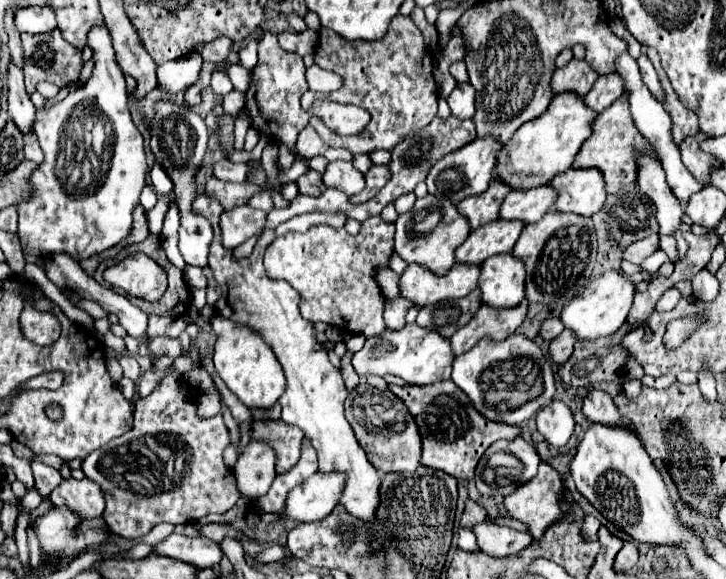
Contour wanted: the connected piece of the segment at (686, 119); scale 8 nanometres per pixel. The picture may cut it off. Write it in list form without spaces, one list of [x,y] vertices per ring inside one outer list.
[[[647,49],[647,55],[653,61],[653,65],[657,69],[657,75],[659,75],[659,81],[661,81],[665,93],[667,93],[667,103],[663,107],[673,117],[673,139],[675,139],[675,143],[681,143],[685,137],[689,137],[689,135],[693,135],[693,133],[699,131],[699,127],[697,127],[697,115],[689,113],[689,109],[685,109],[679,103],[679,99],[677,99],[677,95],[675,95],[675,91],[673,91],[673,87],[669,83],[669,77],[665,75],[665,71],[663,71],[663,67],[659,63],[657,51],[655,49]]]

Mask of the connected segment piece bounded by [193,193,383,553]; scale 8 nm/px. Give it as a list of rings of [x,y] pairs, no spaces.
[[[205,193],[195,197],[193,201],[193,211],[206,217],[214,229],[215,237],[213,243],[209,247],[209,265],[211,271],[217,279],[217,283],[221,281],[221,299],[217,301],[217,311],[221,311],[225,317],[229,317],[231,321],[235,321],[237,325],[245,325],[251,327],[255,333],[259,333],[263,337],[263,341],[273,349],[277,361],[283,367],[285,379],[287,379],[287,389],[279,398],[278,403],[281,405],[281,419],[287,425],[299,427],[305,433],[305,439],[311,441],[317,459],[319,459],[319,471],[321,473],[333,473],[333,471],[341,471],[347,475],[343,493],[339,497],[339,505],[345,507],[347,513],[351,513],[353,517],[357,517],[359,521],[363,521],[367,525],[369,537],[367,543],[371,547],[373,553],[383,551],[383,539],[377,535],[377,531],[373,529],[375,523],[375,513],[377,513],[377,505],[379,505],[379,487],[381,487],[381,477],[377,473],[377,469],[367,461],[365,451],[359,447],[355,433],[351,429],[351,425],[345,419],[343,413],[343,403],[347,399],[347,389],[343,385],[341,373],[337,367],[331,365],[327,351],[317,343],[315,339],[315,329],[313,323],[305,321],[299,313],[299,295],[297,291],[285,283],[285,281],[273,281],[265,275],[263,269],[263,255],[265,249],[273,243],[273,239],[279,233],[302,232],[307,231],[311,226],[325,224],[334,228],[342,228],[347,221],[345,213],[305,213],[293,217],[289,223],[279,225],[275,231],[267,231],[259,243],[255,245],[251,257],[247,259],[233,259],[233,255],[223,249],[221,245],[221,229],[219,229],[219,215],[223,211],[223,207],[219,205],[219,201],[209,199]]]

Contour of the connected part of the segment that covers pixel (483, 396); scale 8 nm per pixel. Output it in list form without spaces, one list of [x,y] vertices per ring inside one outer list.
[[[511,335],[501,343],[479,341],[471,351],[453,361],[453,383],[469,395],[473,407],[489,421],[521,425],[541,407],[553,401],[555,379],[549,357],[523,335]]]

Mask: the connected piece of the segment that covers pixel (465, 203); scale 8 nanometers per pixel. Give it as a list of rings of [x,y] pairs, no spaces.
[[[493,179],[489,189],[481,195],[471,195],[467,199],[463,199],[461,203],[457,203],[457,211],[469,221],[469,227],[471,229],[477,229],[489,221],[495,221],[499,217],[499,207],[501,207],[501,201],[505,199],[505,195],[509,193],[511,189]]]

